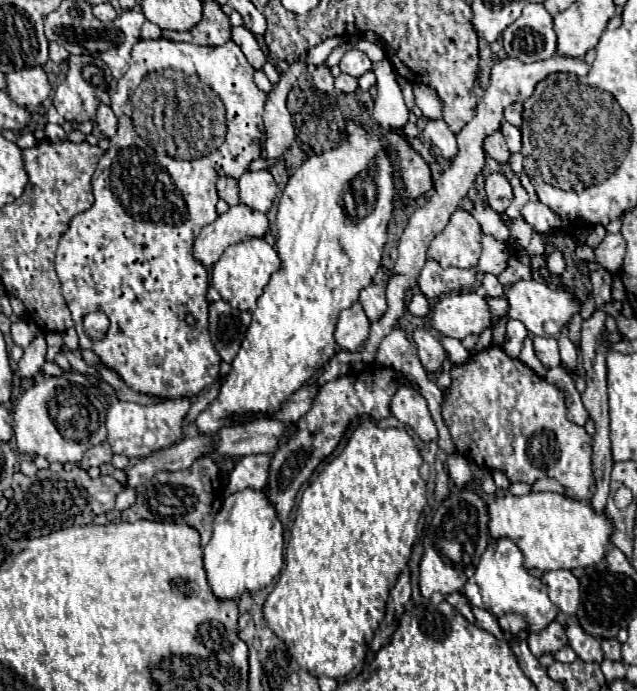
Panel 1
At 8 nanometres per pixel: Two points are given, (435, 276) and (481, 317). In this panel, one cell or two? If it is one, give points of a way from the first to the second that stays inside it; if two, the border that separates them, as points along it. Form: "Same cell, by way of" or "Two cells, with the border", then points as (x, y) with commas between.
Two cells, with the border (433, 303), (435, 302), (435, 300), (438, 300), (443, 294), (448, 294), (449, 292), (454, 291), (468, 291), (468, 289), (473, 289)

